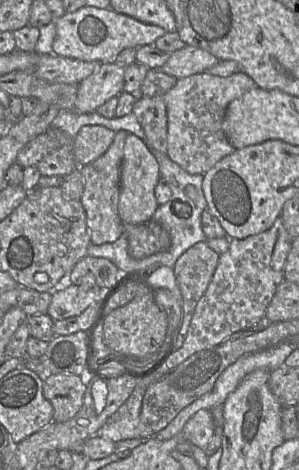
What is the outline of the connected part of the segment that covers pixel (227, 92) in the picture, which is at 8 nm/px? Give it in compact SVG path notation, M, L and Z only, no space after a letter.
M202 72L179 78L163 96L167 108L167 154L190 174L204 175L235 148L227 138L223 121L229 104L257 87L244 72L221 77Z

